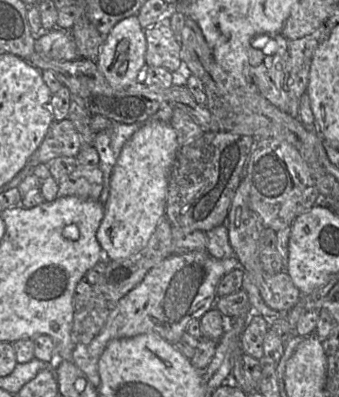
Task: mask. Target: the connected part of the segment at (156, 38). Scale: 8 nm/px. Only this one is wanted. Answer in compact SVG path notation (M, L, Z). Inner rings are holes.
M163 18L144 30L146 37L145 67L162 67L176 72L182 64L181 45L170 27L170 19Z

